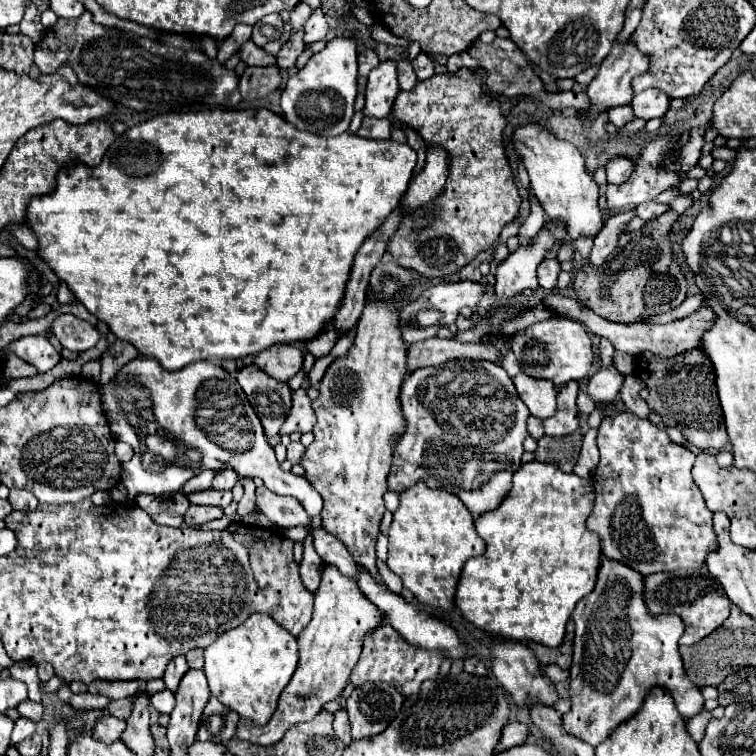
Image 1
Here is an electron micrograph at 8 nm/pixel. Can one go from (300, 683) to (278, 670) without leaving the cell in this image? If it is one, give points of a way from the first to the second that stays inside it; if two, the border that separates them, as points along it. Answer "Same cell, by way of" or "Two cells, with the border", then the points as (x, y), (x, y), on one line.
Two cells, with the border (264, 725), (268, 724), (268, 721), (270, 721), (275, 713), (280, 693), (283, 693), (296, 670), (297, 662), (299, 661), (297, 636)

